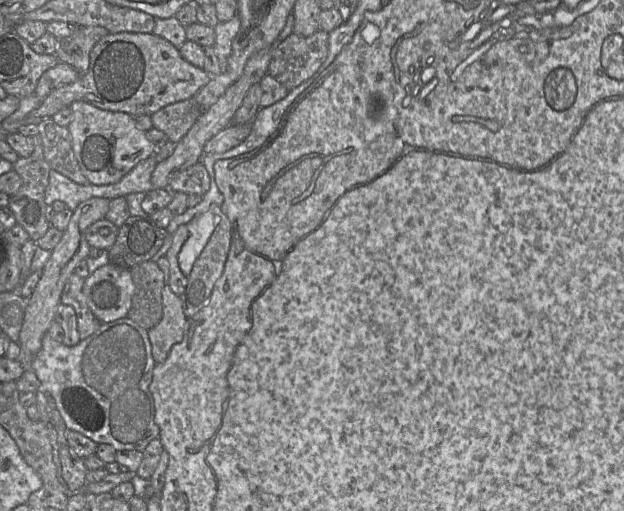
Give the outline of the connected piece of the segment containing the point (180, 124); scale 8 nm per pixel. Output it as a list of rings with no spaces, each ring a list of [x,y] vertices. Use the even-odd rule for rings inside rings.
[[[194,98],[176,102],[151,115],[152,125],[162,131],[170,142],[178,143],[202,113]]]

